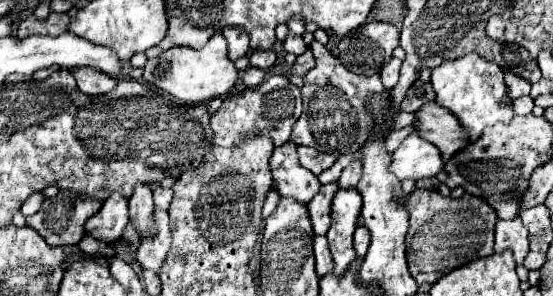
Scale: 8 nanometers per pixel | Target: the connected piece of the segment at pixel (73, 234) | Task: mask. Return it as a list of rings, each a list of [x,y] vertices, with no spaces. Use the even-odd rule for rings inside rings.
[[[61,190],[55,198],[45,198],[37,214],[27,216],[27,224],[39,232],[49,246],[73,246],[83,238],[83,224],[95,216],[101,200],[89,200],[75,192]]]

